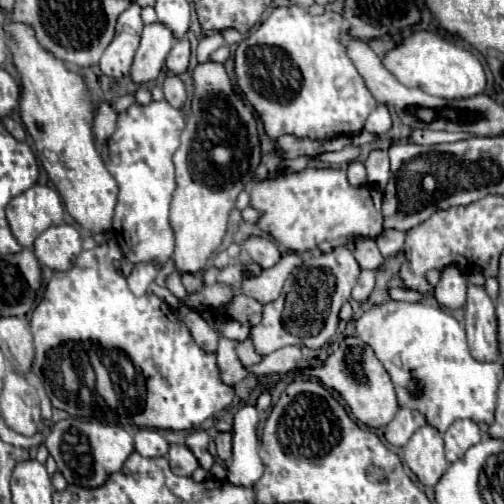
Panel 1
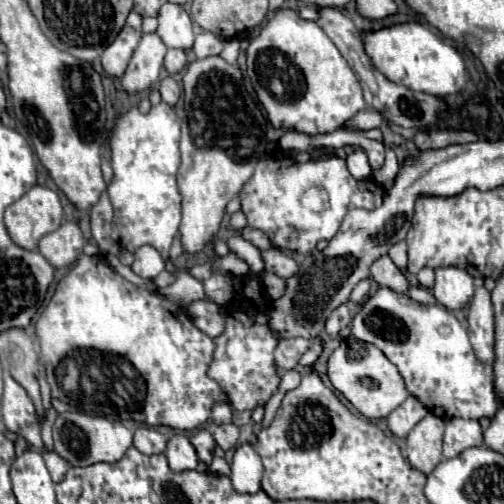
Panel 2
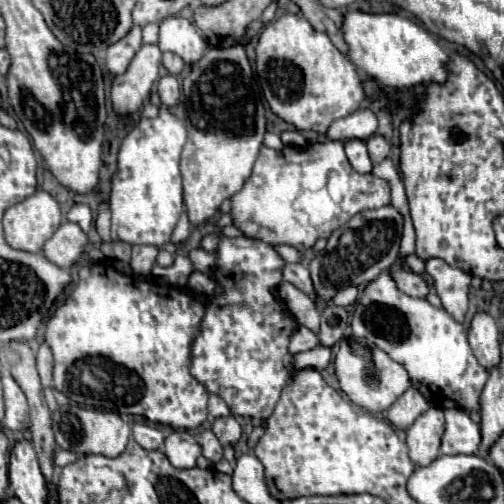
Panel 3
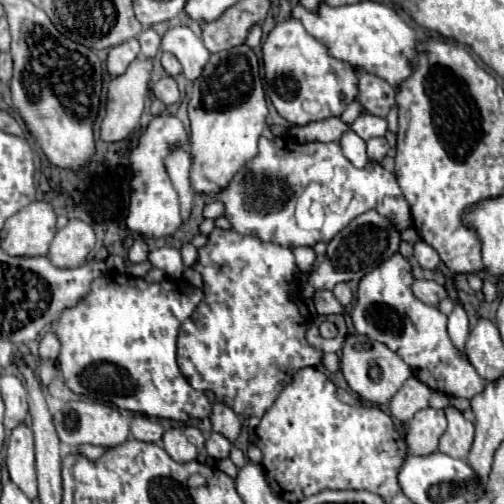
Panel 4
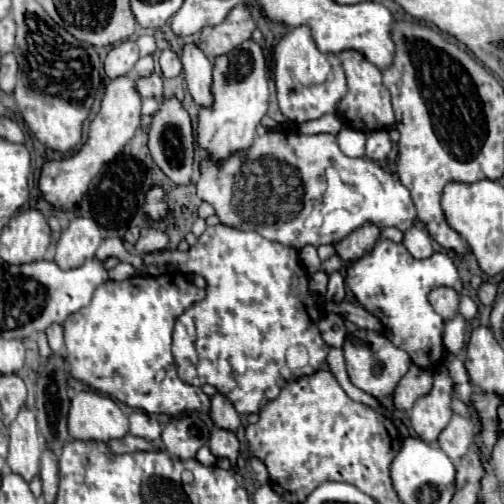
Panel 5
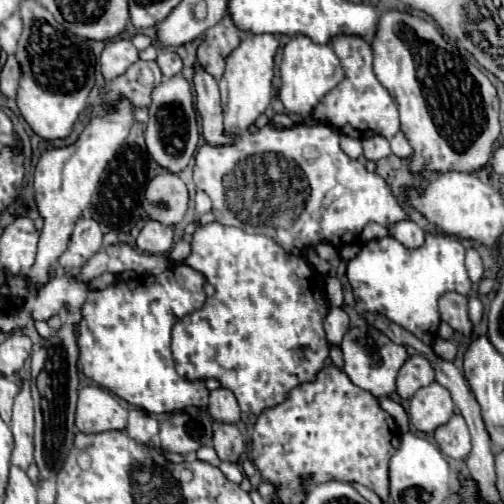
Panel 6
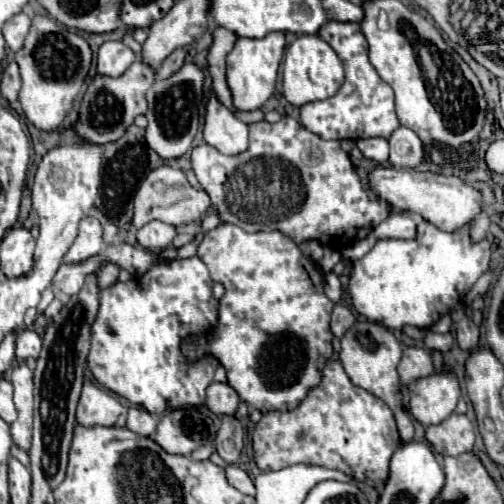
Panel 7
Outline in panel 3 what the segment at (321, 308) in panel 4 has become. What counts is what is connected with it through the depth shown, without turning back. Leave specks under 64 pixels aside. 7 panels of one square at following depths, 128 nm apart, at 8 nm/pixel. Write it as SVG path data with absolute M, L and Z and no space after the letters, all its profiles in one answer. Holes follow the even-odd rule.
M286 262L284 268L282 268L282 278L288 280L290 284L294 284L304 294L314 296L314 288L312 288L312 280L310 280L310 274L308 274L308 268L302 266L300 262L296 262L296 264Z

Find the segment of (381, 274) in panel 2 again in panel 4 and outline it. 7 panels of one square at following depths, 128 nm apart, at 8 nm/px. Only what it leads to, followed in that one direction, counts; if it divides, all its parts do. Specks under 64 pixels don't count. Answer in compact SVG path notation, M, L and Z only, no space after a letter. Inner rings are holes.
M414 280L412 282L412 292L418 300L422 300L428 306L438 306L440 300L448 298L444 286L436 284L434 280Z

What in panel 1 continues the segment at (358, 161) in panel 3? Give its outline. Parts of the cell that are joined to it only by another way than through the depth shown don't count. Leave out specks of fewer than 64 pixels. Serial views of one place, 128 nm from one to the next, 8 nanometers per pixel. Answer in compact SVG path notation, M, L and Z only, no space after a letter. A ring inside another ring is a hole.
M350 162L350 166L348 166L348 182L354 188L360 188L360 186L368 184L368 180L366 180L366 168L364 168L362 162Z

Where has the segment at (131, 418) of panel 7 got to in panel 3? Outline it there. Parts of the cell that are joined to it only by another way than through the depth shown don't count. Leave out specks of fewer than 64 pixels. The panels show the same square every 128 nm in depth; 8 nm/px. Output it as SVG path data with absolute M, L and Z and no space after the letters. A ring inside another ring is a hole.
M134 424L132 438L144 448L144 450L160 450L164 444L164 434L150 426L150 424Z

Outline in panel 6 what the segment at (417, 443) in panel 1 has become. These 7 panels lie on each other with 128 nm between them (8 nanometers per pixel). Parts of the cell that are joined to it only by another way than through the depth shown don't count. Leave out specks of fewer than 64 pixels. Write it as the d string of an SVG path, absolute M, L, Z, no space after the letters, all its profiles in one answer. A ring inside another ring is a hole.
M432 382L410 398L408 414L416 430L432 436L436 428L440 428L454 416L454 402L444 386Z

